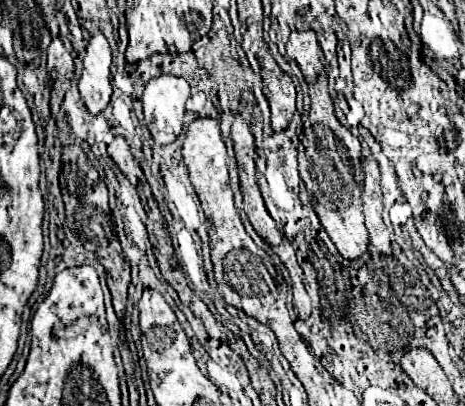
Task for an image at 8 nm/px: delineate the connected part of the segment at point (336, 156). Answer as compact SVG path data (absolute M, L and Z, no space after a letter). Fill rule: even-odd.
M293 30L287 42L287 54L299 64L311 96L311 122L315 130L307 130L307 144L313 150L305 150L307 160L301 162L301 178L307 184L307 192L311 196L311 204L321 220L321 226L337 246L339 254L347 260L359 258L369 244L367 228L363 224L363 168L361 168L361 144L359 140L339 124L333 112L333 100L329 98L327 62L319 46L317 34L313 30ZM319 126L319 128L317 128Z

